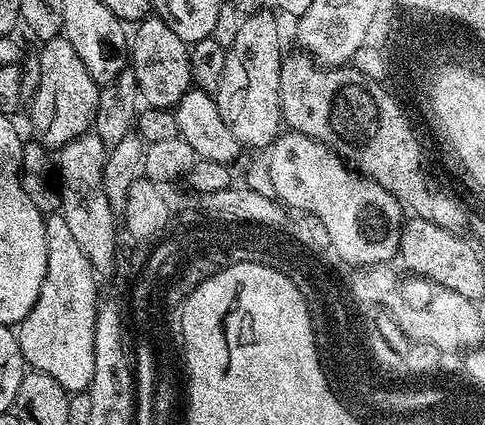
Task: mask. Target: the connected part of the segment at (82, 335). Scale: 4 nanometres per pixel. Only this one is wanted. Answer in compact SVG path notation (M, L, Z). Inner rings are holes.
M61 212L49 214L45 218L42 226L42 240L48 243L48 267L45 269L44 283L40 287L40 295L32 311L28 311L26 318L17 326L20 351L31 370L44 375L52 375L52 379L56 379L56 383L60 383L60 387L64 387L69 394L80 393L89 390L92 383L92 371L96 367L94 328L100 300L97 281L99 278L96 276L96 270L92 267L84 247L76 243L76 238L72 236L68 223L64 223Z

